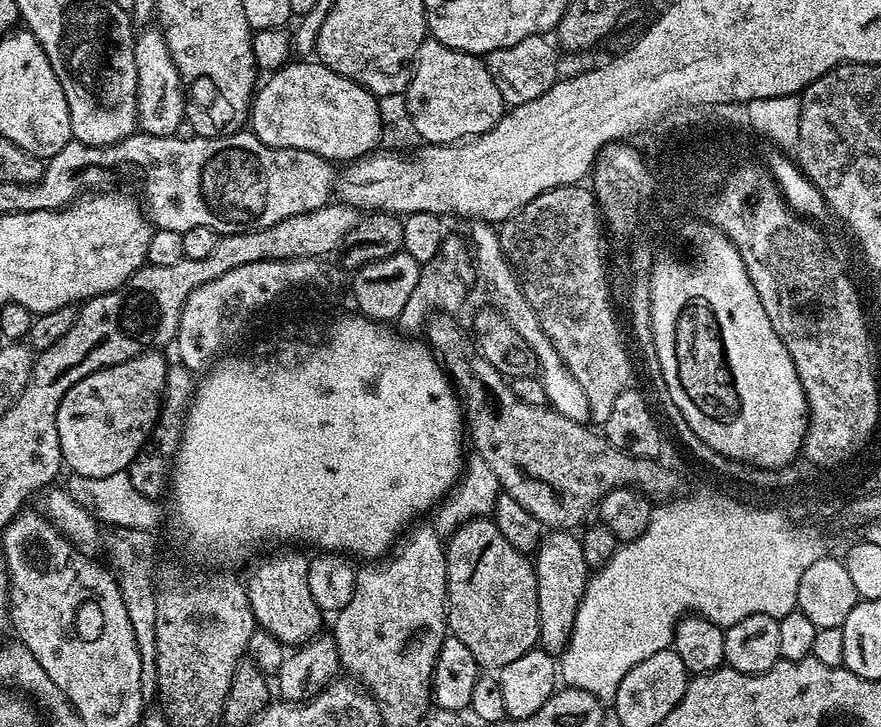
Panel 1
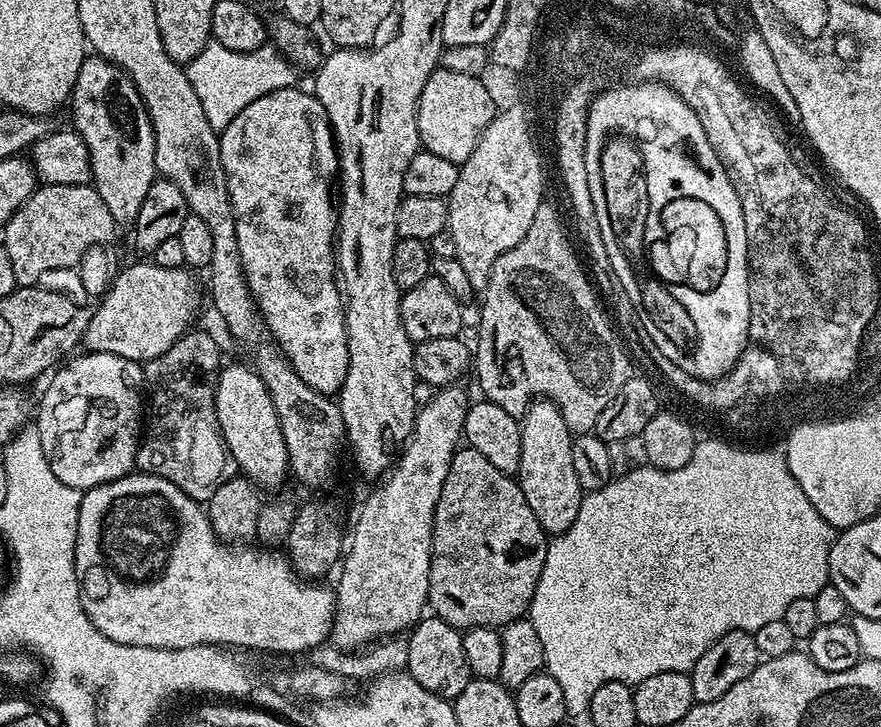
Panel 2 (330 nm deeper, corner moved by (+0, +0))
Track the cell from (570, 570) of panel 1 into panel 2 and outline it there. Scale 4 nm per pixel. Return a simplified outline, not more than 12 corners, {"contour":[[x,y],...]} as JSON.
{"contour":[[547,398],[522,416],[520,489],[560,536],[586,495],[574,433]]}

